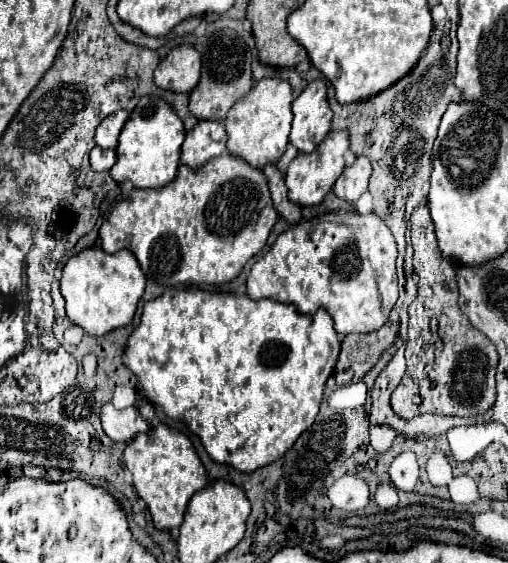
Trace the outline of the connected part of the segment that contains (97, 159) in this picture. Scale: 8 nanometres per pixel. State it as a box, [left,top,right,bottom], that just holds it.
[90,146,116,172]

